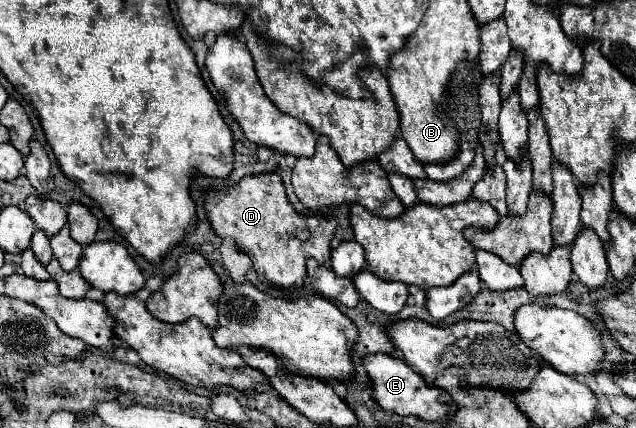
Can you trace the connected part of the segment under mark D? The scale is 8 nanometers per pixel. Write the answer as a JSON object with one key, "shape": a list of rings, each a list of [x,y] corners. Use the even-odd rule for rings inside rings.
{"shape":[[[277,173],[247,175],[233,187],[215,189],[215,191],[203,195],[203,203],[205,203],[205,211],[207,211],[207,217],[211,221],[213,231],[219,237],[231,237],[235,241],[237,249],[251,257],[253,267],[255,267],[255,271],[257,271],[257,275],[259,275],[259,279],[263,283],[273,283],[277,287],[295,291],[305,281],[305,275],[307,275],[305,259],[307,257],[313,257],[321,265],[329,265],[329,261],[331,261],[331,239],[335,235],[337,221],[329,219],[325,215],[301,215],[301,213],[297,213],[293,209],[293,205],[289,203],[287,193],[285,193],[285,185],[283,185],[283,181],[281,181],[281,177]],[[305,227],[309,229],[309,239],[307,241],[299,241],[297,235]]]}

